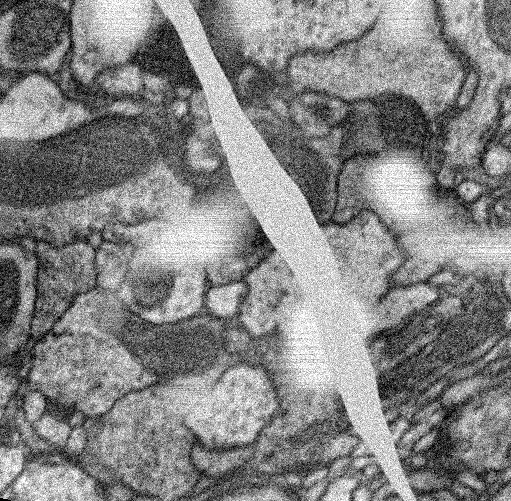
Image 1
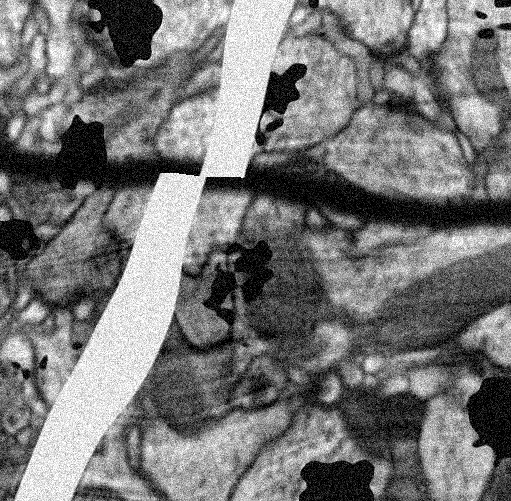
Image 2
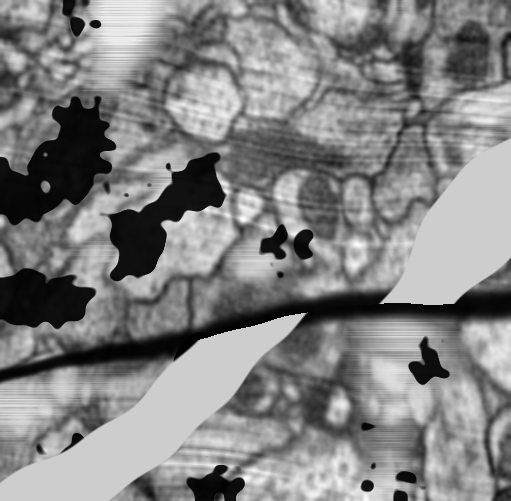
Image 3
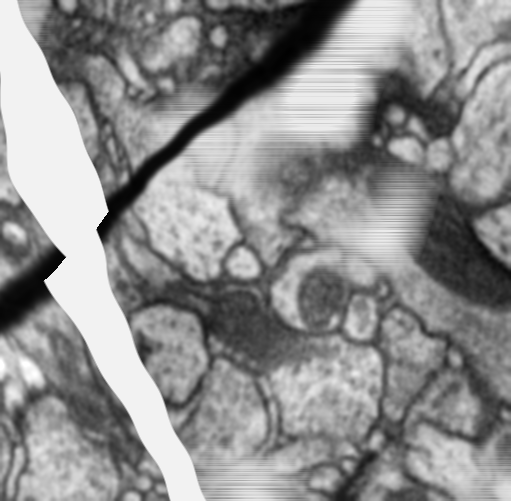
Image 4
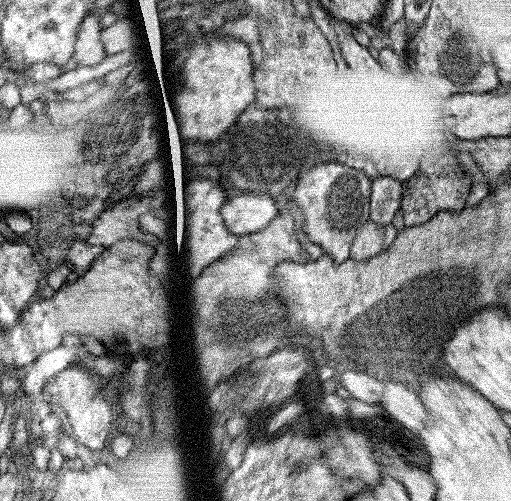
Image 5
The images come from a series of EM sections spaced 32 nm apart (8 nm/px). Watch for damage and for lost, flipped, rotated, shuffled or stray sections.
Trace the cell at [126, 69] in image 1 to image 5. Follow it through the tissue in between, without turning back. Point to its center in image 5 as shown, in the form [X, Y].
[402, 399]

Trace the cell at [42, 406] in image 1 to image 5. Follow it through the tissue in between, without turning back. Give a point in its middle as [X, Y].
[391, 63]

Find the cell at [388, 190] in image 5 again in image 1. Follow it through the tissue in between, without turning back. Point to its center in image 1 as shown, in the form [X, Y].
[110, 265]

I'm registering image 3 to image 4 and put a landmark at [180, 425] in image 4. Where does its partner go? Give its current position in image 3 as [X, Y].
[233, 51]

